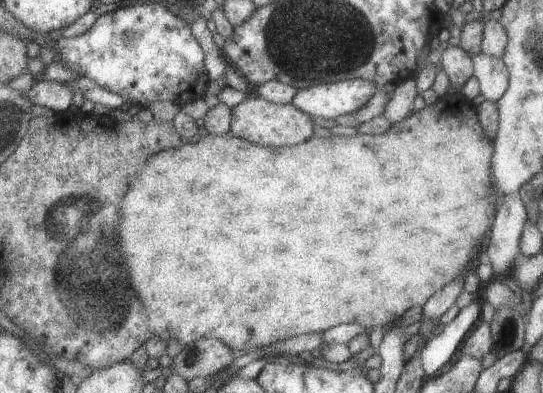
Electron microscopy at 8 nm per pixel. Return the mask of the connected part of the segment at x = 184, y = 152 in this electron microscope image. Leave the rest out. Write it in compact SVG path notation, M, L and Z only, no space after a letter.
M450 91L443 97L438 97L437 100L430 104L425 105L421 110L411 111L403 120L393 122L393 124L382 133L376 135L355 133L351 136L337 136L330 135L328 137L316 137L312 136L302 143L289 145L286 147L266 147L265 145L256 145L246 140L238 139L233 135L212 135L207 133L197 142L189 142L183 144L181 148L177 150L164 150L154 154L151 158L148 158L140 166L140 170L134 177L129 177L127 180L127 194L123 196L123 208L121 208L121 222L119 222L119 230L121 230L121 238L119 240L119 246L121 246L121 252L123 252L123 258L125 258L125 266L127 266L127 272L129 272L129 278L131 278L131 286L135 290L135 294L139 297L139 300L143 303L146 310L146 317L148 318L148 325L153 335L157 335L161 340L168 340L169 338L175 338L179 344L189 345L193 341L197 341L203 338L215 338L223 341L233 352L236 354L242 354L250 352L252 350L261 349L266 347L275 341L280 341L286 338L294 337L295 335L304 335L307 333L322 333L328 328L347 323L357 323L366 330L375 328L375 326L381 326L383 329L389 326L397 324L400 316L409 310L412 306L422 307L425 301L435 291L442 289L447 283L466 277L468 266L471 267L478 249L482 243L487 243L488 234L490 232L490 226L494 216L494 212L499 204L499 200L503 196L496 197L494 190L492 189L492 176L491 176L491 155L492 155L492 140L484 133L481 123L478 119L477 114L477 101L471 101L466 98L465 95L457 91Z

